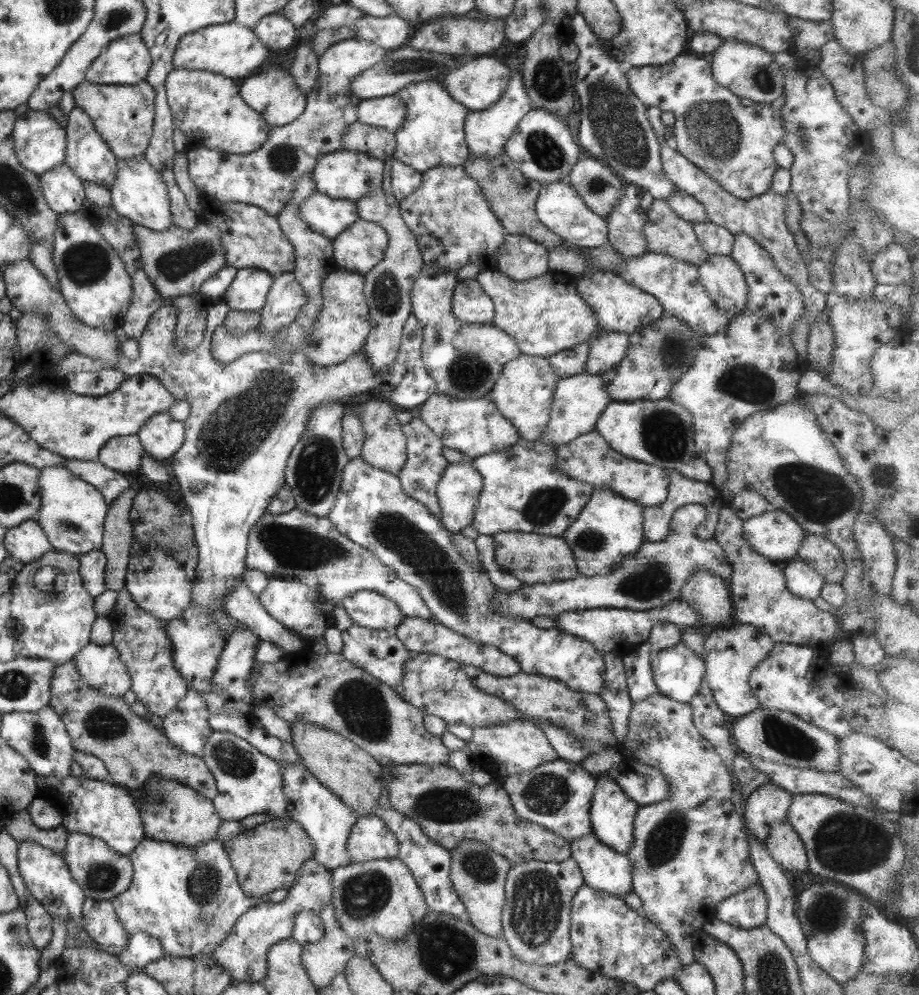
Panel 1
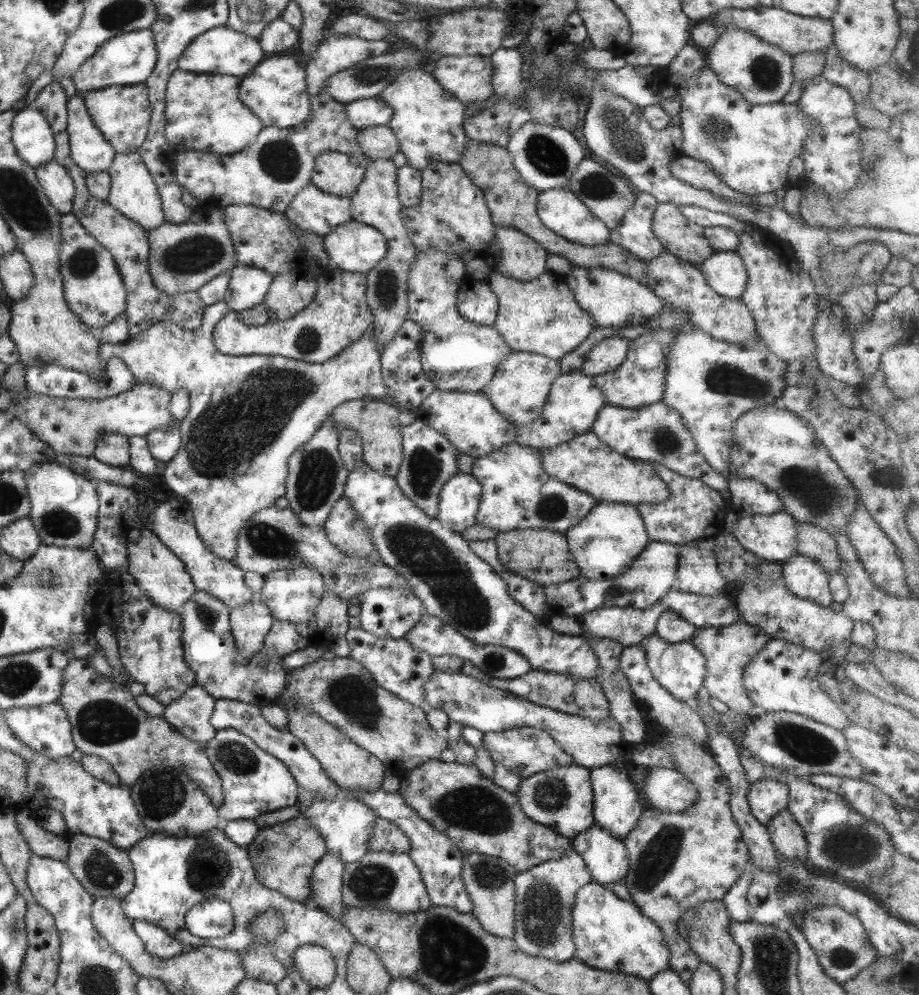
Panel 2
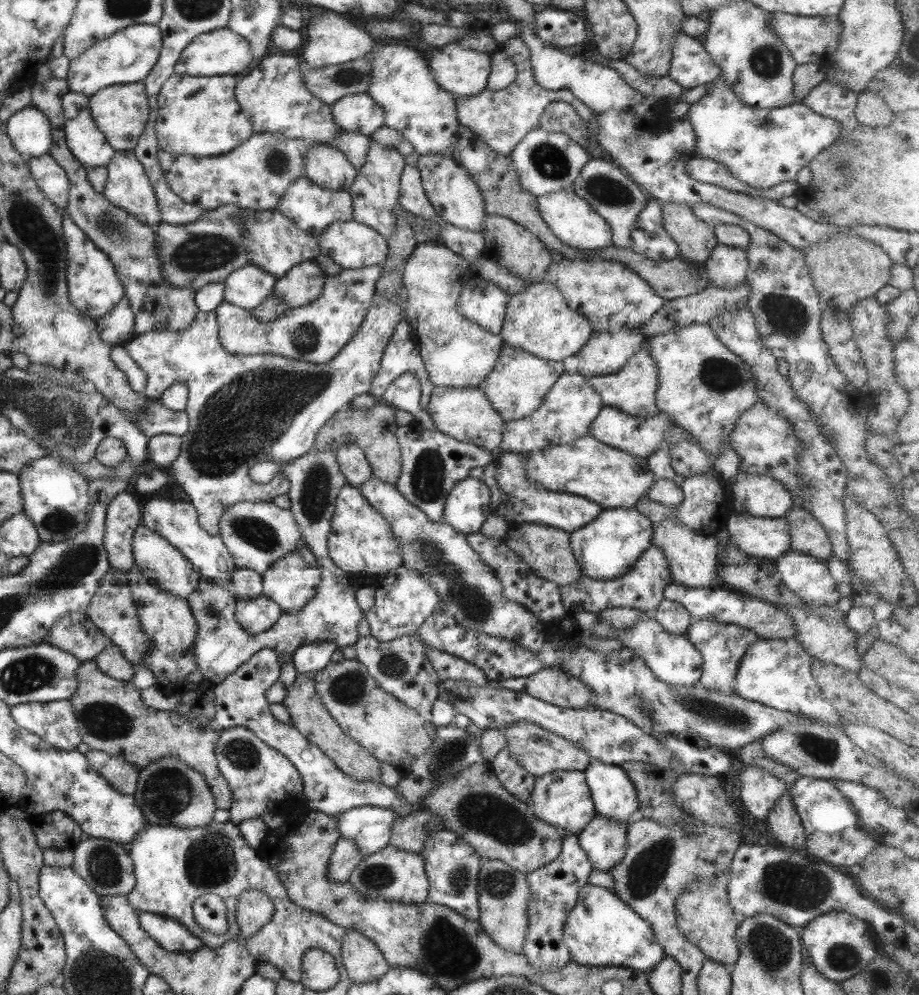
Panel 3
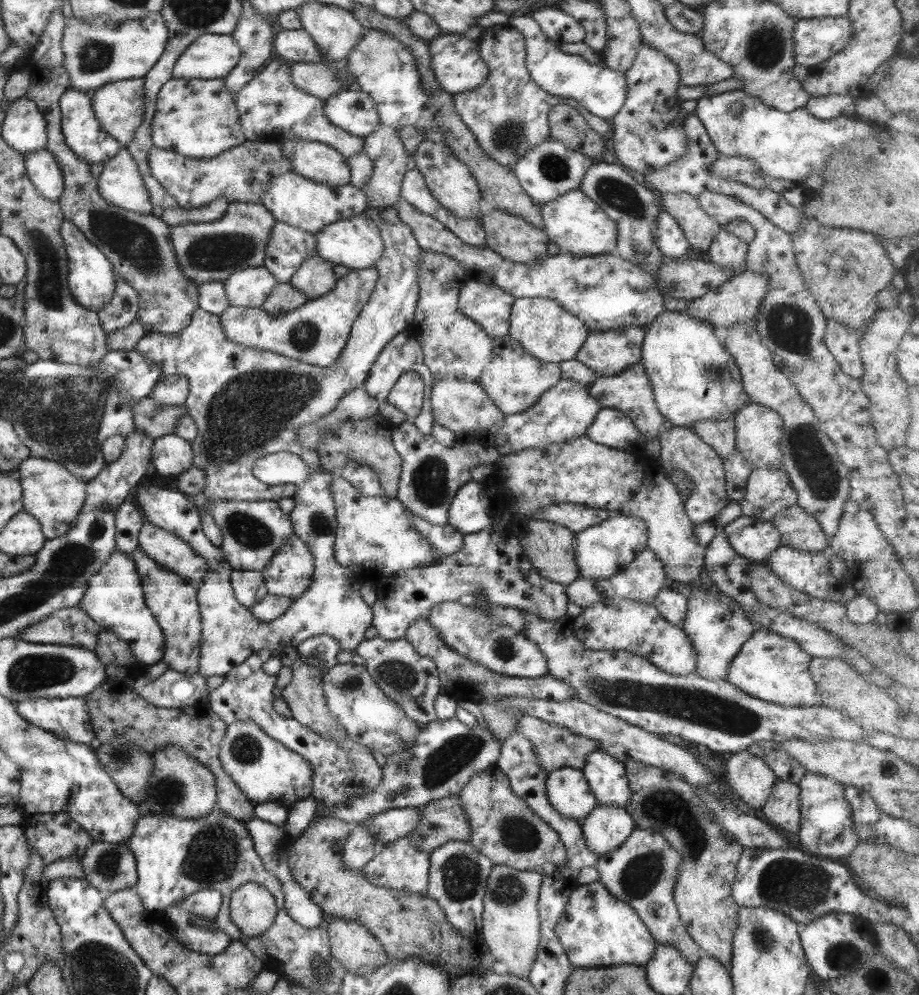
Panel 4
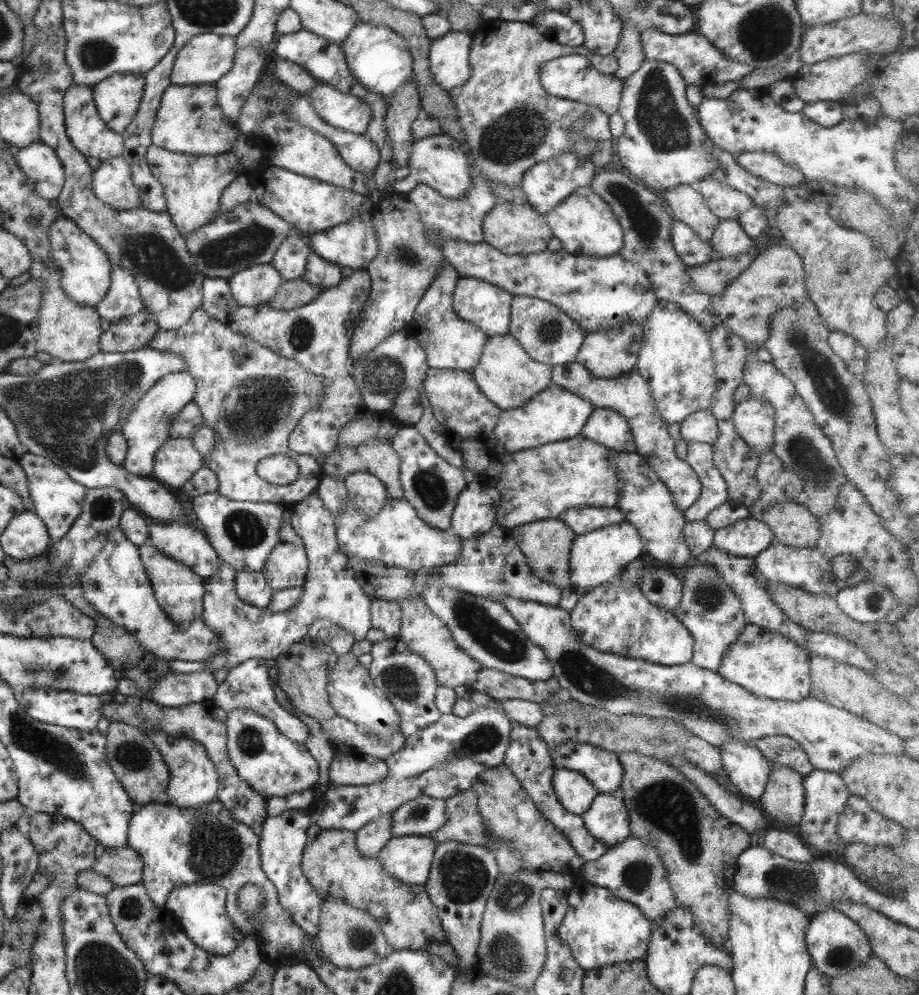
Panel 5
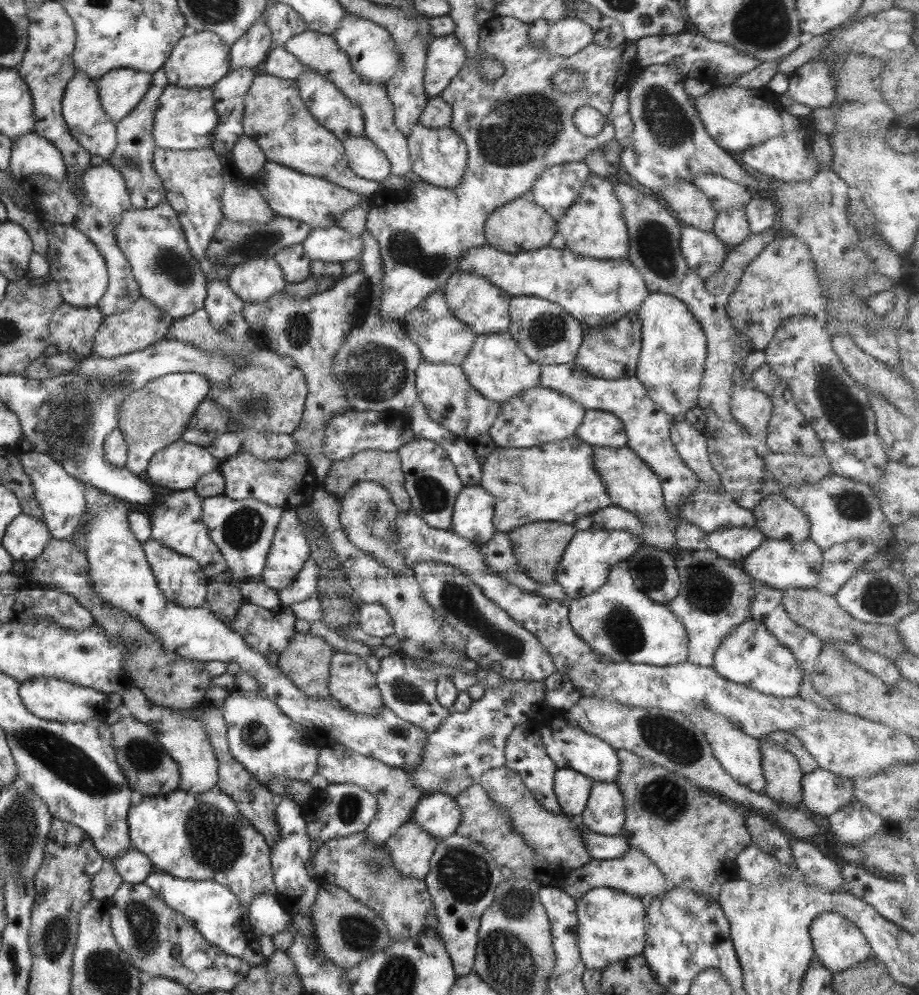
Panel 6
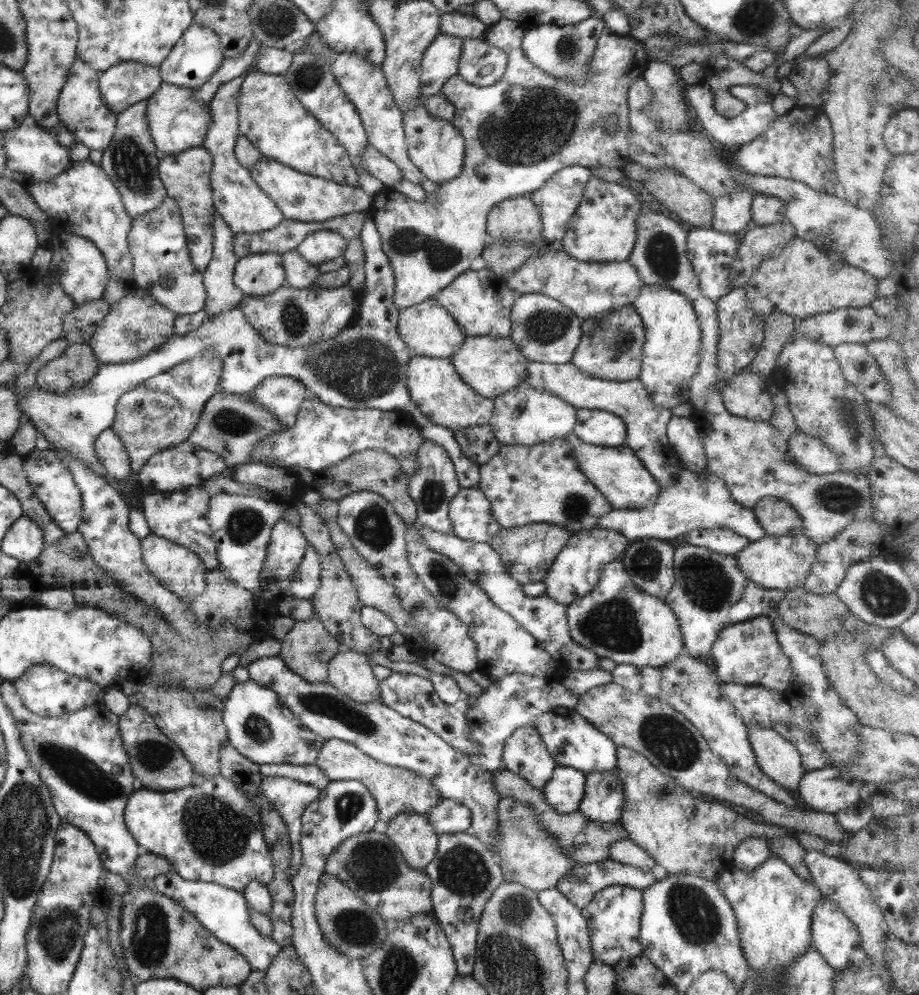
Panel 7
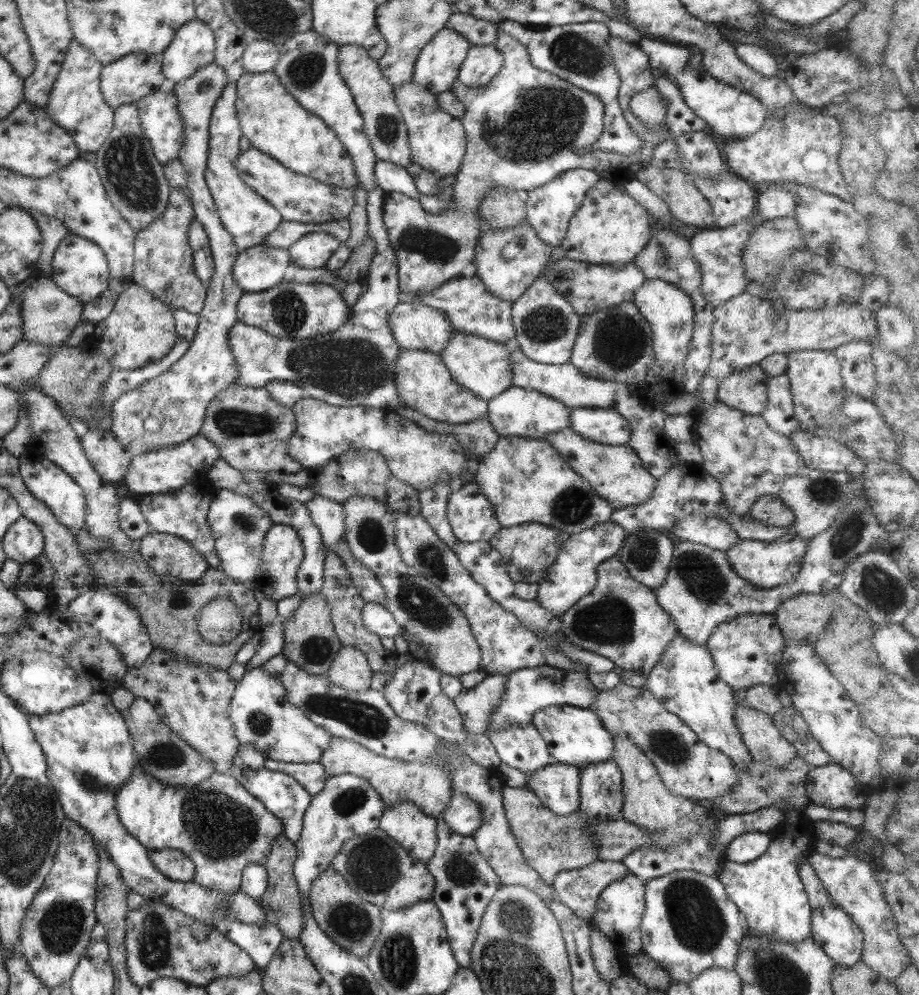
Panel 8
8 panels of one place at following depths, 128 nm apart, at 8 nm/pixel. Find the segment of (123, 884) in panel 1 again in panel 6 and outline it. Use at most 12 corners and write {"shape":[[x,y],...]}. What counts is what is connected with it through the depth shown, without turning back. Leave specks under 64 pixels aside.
{"shape":[[132,848],[110,864],[122,882],[143,883],[149,858]]}

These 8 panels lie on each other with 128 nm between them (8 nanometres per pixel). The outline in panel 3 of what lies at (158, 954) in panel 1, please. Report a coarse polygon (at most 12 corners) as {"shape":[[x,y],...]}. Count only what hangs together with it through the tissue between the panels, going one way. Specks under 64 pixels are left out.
{"shape":[[139,912],[145,933],[169,952],[203,947],[181,923]]}

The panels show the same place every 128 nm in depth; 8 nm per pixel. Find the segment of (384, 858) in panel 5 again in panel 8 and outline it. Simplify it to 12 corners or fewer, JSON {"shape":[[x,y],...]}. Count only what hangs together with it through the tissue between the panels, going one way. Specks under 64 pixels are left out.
{"shape":[[416,804],[384,808],[378,827],[415,861],[436,848],[436,820]]}

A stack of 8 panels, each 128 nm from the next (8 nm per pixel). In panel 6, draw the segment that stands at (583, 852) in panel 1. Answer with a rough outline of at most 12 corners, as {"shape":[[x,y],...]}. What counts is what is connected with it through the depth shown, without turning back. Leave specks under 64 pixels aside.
{"shape":[[592,782],[578,821],[621,835],[624,805],[614,782]]}

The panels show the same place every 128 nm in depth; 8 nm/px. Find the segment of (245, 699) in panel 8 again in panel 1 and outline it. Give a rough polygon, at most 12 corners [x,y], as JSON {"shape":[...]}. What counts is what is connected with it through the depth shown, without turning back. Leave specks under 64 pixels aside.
{"shape":[[212,731],[201,759],[221,821],[287,818],[279,762]]}

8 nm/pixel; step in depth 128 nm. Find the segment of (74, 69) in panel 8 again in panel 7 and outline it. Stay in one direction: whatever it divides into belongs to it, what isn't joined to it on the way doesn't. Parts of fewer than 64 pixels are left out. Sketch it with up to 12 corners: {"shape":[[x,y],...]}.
{"shape":[[75,59],[57,116],[83,146],[105,150],[116,115],[99,72]]}

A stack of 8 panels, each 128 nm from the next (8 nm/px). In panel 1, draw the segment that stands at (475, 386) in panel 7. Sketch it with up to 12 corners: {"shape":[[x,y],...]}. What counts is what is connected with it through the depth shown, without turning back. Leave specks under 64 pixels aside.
{"shape":[[520,354],[490,394],[520,439],[538,442],[558,380]]}

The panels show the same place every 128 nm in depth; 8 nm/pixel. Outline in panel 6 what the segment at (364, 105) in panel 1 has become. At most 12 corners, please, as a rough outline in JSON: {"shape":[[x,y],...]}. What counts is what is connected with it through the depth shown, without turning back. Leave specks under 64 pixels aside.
{"shape":[[303,66],[294,80],[311,116],[337,140],[362,136],[361,110]]}

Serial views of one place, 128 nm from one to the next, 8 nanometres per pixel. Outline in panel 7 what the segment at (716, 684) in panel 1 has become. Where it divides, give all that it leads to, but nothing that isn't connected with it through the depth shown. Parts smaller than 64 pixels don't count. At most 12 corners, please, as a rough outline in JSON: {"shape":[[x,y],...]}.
{"shape":[[686,543],[663,601],[701,661],[723,627],[765,615],[783,592],[733,556]]}

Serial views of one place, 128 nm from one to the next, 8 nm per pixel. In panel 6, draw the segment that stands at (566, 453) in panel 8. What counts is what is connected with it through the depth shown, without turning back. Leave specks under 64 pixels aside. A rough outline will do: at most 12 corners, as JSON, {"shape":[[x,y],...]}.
{"shape":[[593,447],[611,504],[645,525],[641,544],[678,548],[659,479],[630,448]]}

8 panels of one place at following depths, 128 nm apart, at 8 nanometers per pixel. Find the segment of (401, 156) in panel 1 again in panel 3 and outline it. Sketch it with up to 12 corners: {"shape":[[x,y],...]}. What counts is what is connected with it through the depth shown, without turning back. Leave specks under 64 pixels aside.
{"shape":[[377,45],[366,94],[418,156],[452,156],[455,98],[427,61]]}

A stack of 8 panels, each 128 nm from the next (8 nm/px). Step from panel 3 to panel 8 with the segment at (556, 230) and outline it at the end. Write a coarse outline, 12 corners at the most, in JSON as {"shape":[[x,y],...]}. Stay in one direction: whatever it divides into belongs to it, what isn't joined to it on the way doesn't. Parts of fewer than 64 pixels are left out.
{"shape":[[599,178],[568,220],[564,258],[632,263],[652,222]]}

